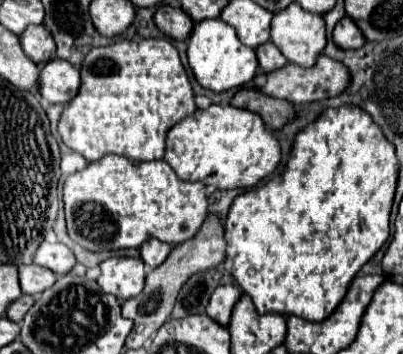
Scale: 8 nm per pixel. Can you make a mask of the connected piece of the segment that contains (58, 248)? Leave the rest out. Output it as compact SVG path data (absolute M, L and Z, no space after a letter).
M43 241L41 247L35 253L33 259L37 265L51 269L57 277L63 277L65 273L69 273L75 265L75 255L71 253L69 247L65 247L63 243L49 243Z

